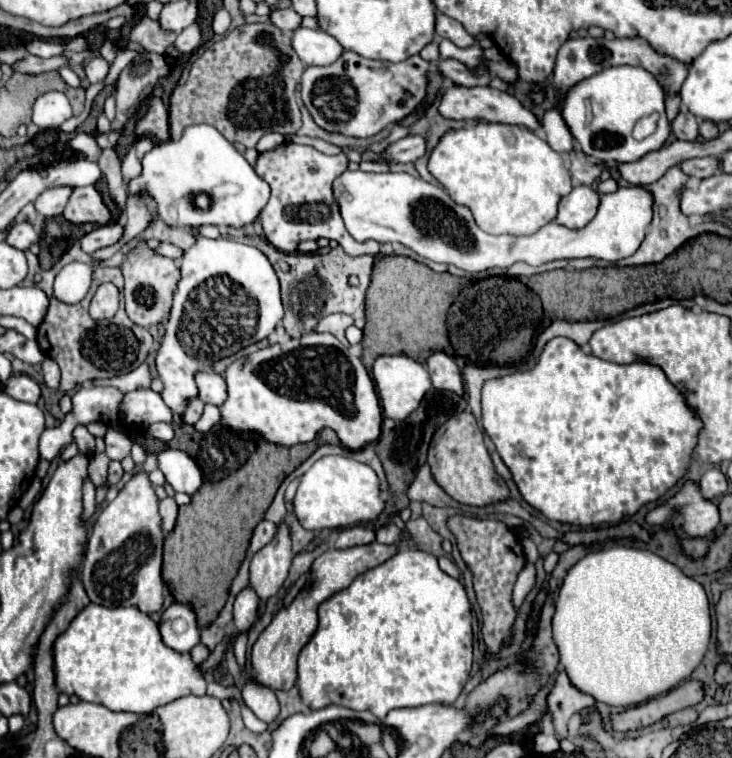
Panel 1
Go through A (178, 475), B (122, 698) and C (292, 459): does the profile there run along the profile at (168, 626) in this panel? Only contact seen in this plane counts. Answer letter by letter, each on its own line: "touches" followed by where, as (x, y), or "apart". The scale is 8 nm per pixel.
A: apart
B: touches (168, 645)
C: touches (193, 611)

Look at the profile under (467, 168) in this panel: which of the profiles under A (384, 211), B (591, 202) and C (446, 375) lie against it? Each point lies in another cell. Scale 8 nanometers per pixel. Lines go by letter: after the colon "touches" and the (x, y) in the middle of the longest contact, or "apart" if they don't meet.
A: touches (468, 208)
B: touches (567, 194)
C: apart

